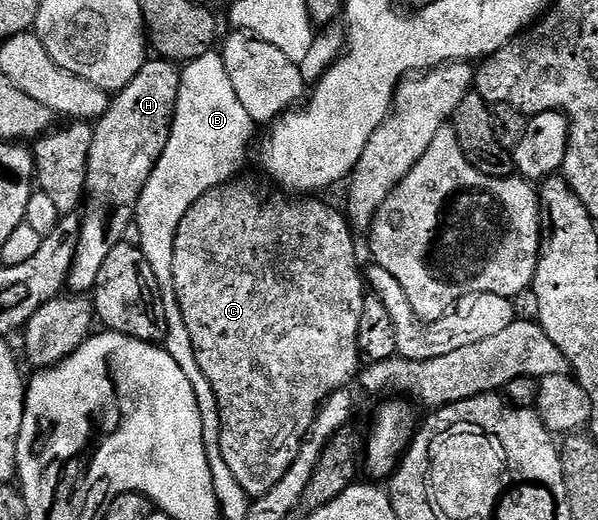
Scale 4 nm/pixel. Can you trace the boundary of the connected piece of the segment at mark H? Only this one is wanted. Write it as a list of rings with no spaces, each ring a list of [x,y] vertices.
[[[161,57],[147,58],[146,64],[128,81],[123,91],[117,92],[110,100],[110,108],[93,124],[94,136],[92,149],[88,153],[88,173],[86,174],[86,193],[84,212],[81,216],[82,228],[78,234],[76,255],[72,261],[72,269],[68,280],[69,290],[74,293],[93,292],[96,277],[100,277],[100,268],[104,260],[117,243],[123,242],[125,230],[135,222],[138,214],[138,198],[148,185],[148,177],[152,177],[152,169],[156,169],[156,161],[160,161],[160,153],[164,153],[164,145],[168,145],[168,137],[172,133],[172,121],[176,113],[176,97],[180,89],[182,72],[179,64]]]

